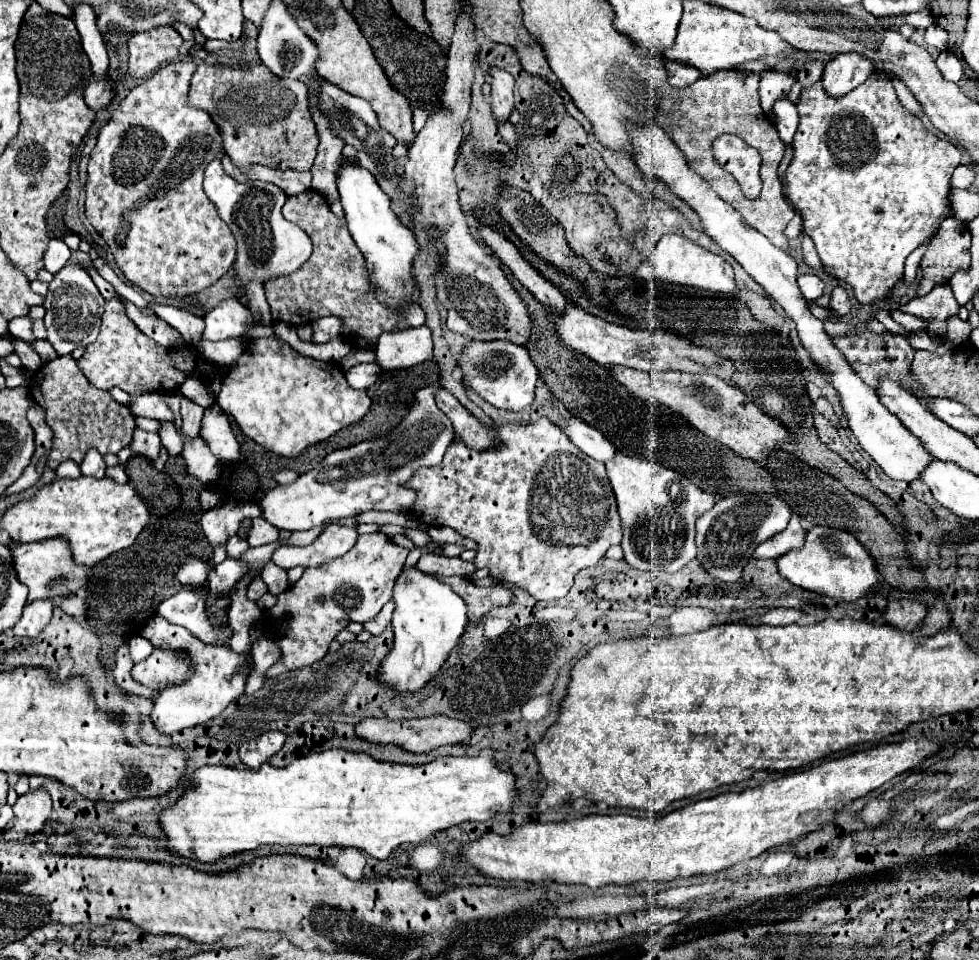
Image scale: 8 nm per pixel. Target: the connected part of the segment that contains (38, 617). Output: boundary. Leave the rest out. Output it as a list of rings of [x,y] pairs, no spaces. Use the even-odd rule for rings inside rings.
[[[52,599],[28,603],[24,607],[20,621],[12,627],[12,633],[16,637],[36,637],[36,635],[40,635],[44,625],[52,619],[52,609],[54,609]]]

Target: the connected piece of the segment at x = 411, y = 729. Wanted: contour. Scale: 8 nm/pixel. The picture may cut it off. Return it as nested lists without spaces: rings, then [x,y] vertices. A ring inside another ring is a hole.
[[[434,715],[428,719],[386,719],[386,717],[368,717],[362,723],[356,725],[356,733],[372,743],[396,743],[406,751],[412,753],[428,753],[442,745],[452,743],[468,743],[468,739],[474,735],[476,727],[472,723],[464,723],[458,719],[448,719],[446,715]]]

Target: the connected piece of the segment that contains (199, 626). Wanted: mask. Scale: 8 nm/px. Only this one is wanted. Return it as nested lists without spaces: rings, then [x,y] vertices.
[[[184,587],[176,595],[160,603],[158,613],[170,623],[186,627],[192,635],[196,635],[206,644],[213,644],[217,639],[232,637],[234,631],[229,625],[220,630],[208,621],[208,615],[204,613],[208,595],[210,591],[204,587],[196,587],[196,589]]]

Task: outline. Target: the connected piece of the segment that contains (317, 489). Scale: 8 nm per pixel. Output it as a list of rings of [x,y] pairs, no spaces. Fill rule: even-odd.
[[[435,387],[420,389],[400,423],[380,441],[364,441],[348,449],[336,449],[312,471],[300,475],[292,485],[278,485],[268,491],[260,507],[264,519],[278,529],[304,531],[322,521],[338,521],[364,511],[414,511],[416,493],[404,485],[420,467],[438,465],[448,443],[454,439],[452,421],[436,407]]]

